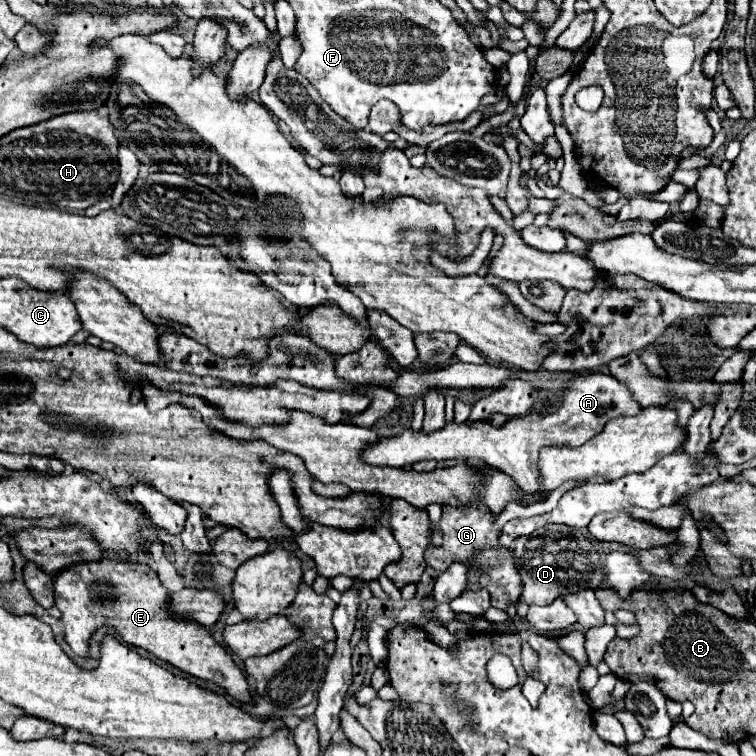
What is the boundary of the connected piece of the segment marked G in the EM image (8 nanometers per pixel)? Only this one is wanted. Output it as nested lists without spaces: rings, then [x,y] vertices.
[[[442,505],[442,519],[440,519],[442,545],[430,543],[424,551],[424,561],[438,573],[446,571],[446,567],[454,561],[468,563],[472,567],[468,577],[468,589],[486,587],[492,595],[492,607],[506,609],[508,603],[514,603],[520,597],[522,581],[514,565],[512,549],[504,549],[498,545],[500,531],[494,527],[494,519],[496,517],[482,505],[468,505],[468,507]]]

